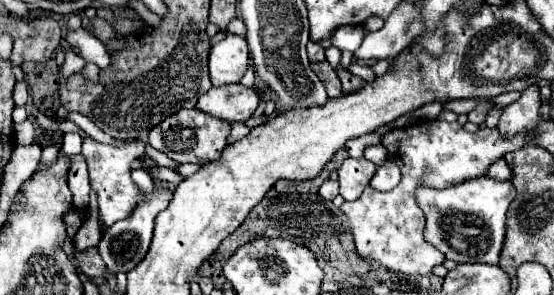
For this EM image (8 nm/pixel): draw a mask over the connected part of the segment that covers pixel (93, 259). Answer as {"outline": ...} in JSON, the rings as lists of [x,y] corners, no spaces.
{"outline":[[[88,248],[86,252],[76,252],[80,268],[84,274],[88,274],[90,278],[98,278],[98,276],[106,276],[106,266],[98,254],[98,248]]]}

